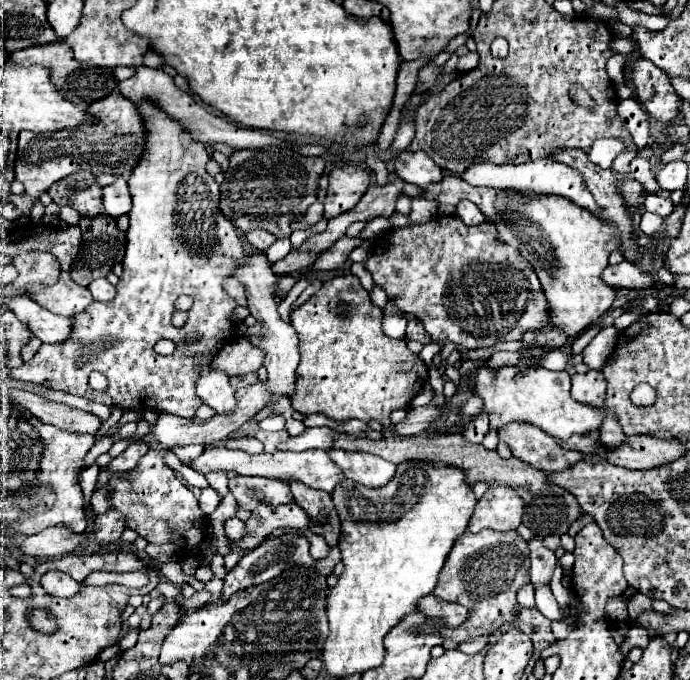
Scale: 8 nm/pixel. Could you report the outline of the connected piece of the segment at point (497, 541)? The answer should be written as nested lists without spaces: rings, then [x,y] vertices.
[[[482,530],[478,534],[464,532],[462,536],[458,536],[440,572],[434,596],[470,608],[470,620],[462,628],[458,628],[458,634],[448,628],[446,638],[452,638],[460,644],[480,634],[496,632],[500,626],[516,620],[516,592],[530,582],[528,552],[530,550],[526,540],[520,538],[514,530]]]

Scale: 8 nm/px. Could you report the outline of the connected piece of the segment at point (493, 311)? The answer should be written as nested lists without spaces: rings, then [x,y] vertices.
[[[440,216],[428,224],[392,228],[376,252],[366,260],[366,270],[372,274],[374,284],[384,288],[400,310],[414,314],[424,324],[432,342],[440,346],[454,342],[468,350],[490,348],[504,340],[520,340],[522,332],[550,324],[546,298],[542,296],[536,272],[526,264],[518,248],[498,240],[496,226],[490,222],[466,226],[458,216]]]

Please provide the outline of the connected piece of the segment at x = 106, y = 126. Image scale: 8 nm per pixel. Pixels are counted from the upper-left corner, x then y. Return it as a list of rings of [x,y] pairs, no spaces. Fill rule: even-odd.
[[[112,92],[110,96],[96,100],[88,106],[92,116],[98,116],[94,124],[82,124],[76,128],[64,128],[62,138],[42,136],[34,132],[20,132],[18,138],[18,156],[14,162],[16,180],[26,186],[24,196],[16,196],[14,204],[22,212],[30,212],[34,200],[44,194],[54,182],[66,178],[76,172],[92,172],[98,174],[114,174],[128,176],[134,166],[140,162],[144,146],[146,146],[146,124],[138,112],[138,106],[132,100],[126,100],[120,92]]]

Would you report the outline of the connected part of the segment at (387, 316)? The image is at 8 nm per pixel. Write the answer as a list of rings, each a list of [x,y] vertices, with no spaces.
[[[388,302],[386,312],[384,312],[384,334],[390,338],[404,338],[406,336],[406,320],[396,316],[396,308],[392,302]]]

